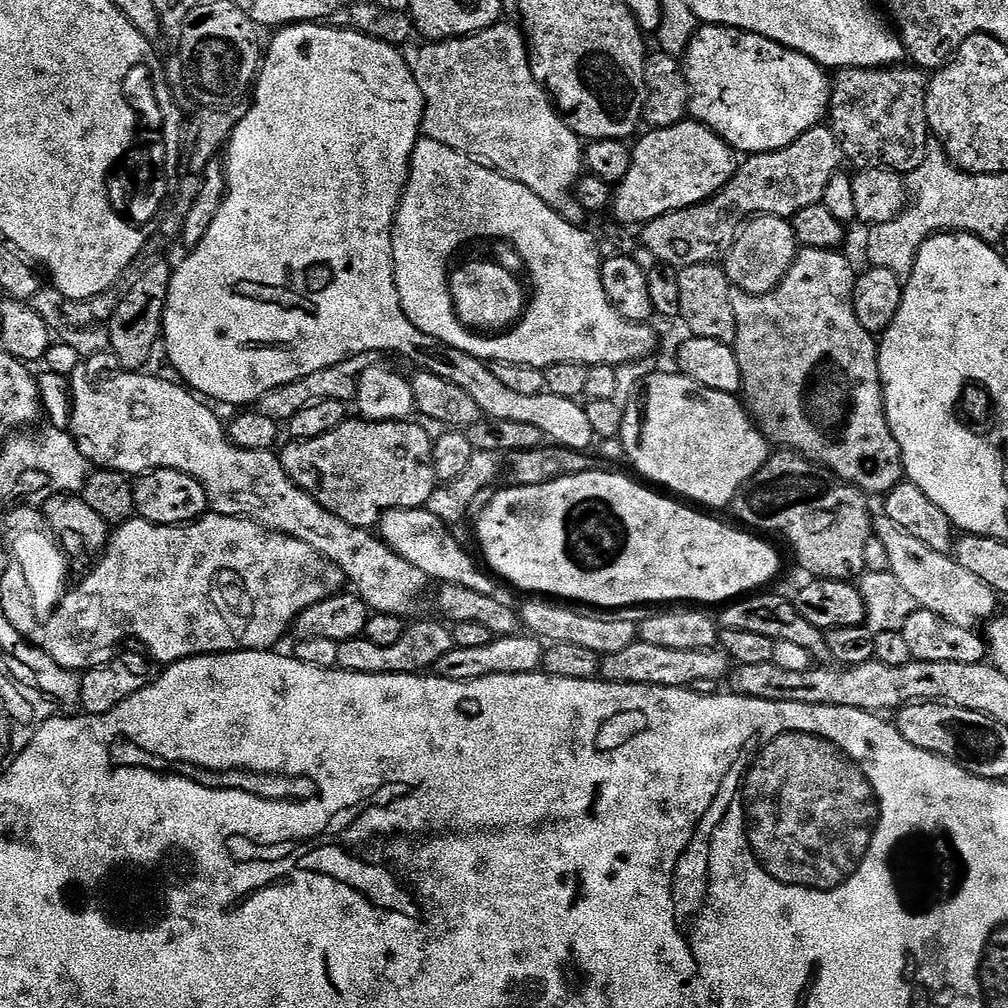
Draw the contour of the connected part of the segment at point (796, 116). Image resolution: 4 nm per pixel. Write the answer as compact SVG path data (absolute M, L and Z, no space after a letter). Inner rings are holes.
M697 27L684 51L682 67L688 83L688 111L691 119L698 124L705 124L737 153L782 150L806 134L806 130L817 127L825 119L830 107L830 76L825 69L806 54L740 28Z

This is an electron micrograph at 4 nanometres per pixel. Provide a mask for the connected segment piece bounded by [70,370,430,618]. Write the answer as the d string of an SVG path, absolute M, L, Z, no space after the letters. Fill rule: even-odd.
M77 370L70 376L71 383L71 425L70 432L74 437L77 445L83 449L84 457L88 460L89 465L95 466L97 469L108 468L111 472L120 472L129 478L139 478L145 472L155 472L157 468L169 468L170 470L178 470L182 474L190 474L204 485L206 494L208 495L208 503L211 511L218 516L240 516L243 520L252 520L255 524L268 528L271 532L281 532L290 538L296 538L298 542L304 542L306 546L313 548L319 556L325 556L332 564L337 564L340 573L345 578L347 587L351 589L355 595L373 613L381 612L382 614L390 614L401 618L407 617L407 612L416 604L416 599L424 592L424 587L430 584L428 575L422 570L418 570L418 566L414 566L410 562L406 562L406 558L402 558L395 552L389 544L377 538L369 529L359 528L358 526L350 526L346 522L342 522L342 518L338 518L334 514L330 514L330 510L323 508L317 500L308 492L303 492L300 487L293 482L289 476L284 473L284 467L281 466L279 459L271 451L255 452L254 450L242 450L238 446L234 446L232 441L226 435L225 425L220 424L220 420L207 408L209 405L203 399L197 398L187 387L181 386L179 383L171 384L168 380L159 380L156 376L144 376L143 371L125 372L116 370L113 376L100 376L95 380L92 376L83 376L83 371Z

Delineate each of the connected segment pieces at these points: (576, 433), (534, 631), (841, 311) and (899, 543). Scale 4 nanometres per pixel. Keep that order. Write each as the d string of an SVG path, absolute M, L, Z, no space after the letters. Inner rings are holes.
M324 22L290 24L279 29L273 36L276 37L273 38L268 52L266 48L263 53L262 63L254 80L256 93L252 96L252 105L244 117L241 115L237 119L232 137L226 145L228 165L226 162L222 168L226 191L223 193L220 208L209 228L203 231L199 243L191 249L190 252L193 252L180 265L175 265L172 279L168 281L168 295L164 297L162 344L163 347L168 347L168 360L176 367L177 374L181 376L179 379L193 393L209 401L252 406L275 388L298 382L318 370L343 365L343 360L348 360L351 356L360 356L363 352L393 352L396 356L416 356L420 352L419 371L438 374L438 378L446 378L446 382L454 382L454 386L466 390L466 394L474 398L478 410L487 419L526 422L530 426L538 426L538 430L542 430L542 434L553 445L561 448L587 449L590 433L586 414L576 400L558 398L547 390L538 394L517 394L515 390L509 390L503 382L498 382L498 378L494 378L491 367L485 361L474 358L462 350L442 350L434 338L424 336L422 330L413 326L402 310L396 289L396 277L392 271L392 225L396 223L396 207L400 205L404 183L408 180L408 164L412 161L412 151L422 136L424 99L422 90L418 90L418 82L414 78L409 61L404 61L400 57L401 49L386 42L378 42L366 34L358 34L345 28L333 28Z
M528 598L518 608L518 620L524 624L531 635L541 641L553 644L569 644L582 646L585 650L594 650L601 658L610 654L618 654L618 650L626 650L626 646L636 643L638 628L628 620L615 620L612 614L593 614L580 606L565 606L548 598ZM589 612L589 613L588 613ZM596 615L596 616L591 616Z
M800 248L797 251L790 270L782 282L774 290L770 290L766 294L761 296L751 296L745 292L733 291L732 305L734 306L734 322L736 323L736 343L734 345L736 350L736 357L738 358L738 366L742 370L742 382L744 383L742 389L742 400L746 405L746 411L749 416L752 417L753 424L759 428L761 434L763 434L765 440L771 442L773 445L779 446L784 450L791 450L799 452L800 455L805 456L807 460L812 460L822 468L827 468L829 472L833 472L839 480L844 481L845 484L852 484L855 488L859 488L861 492L865 494L873 494L872 492L880 492L879 494L886 494L894 488L894 486L900 484L903 481L903 464L901 462L901 451L898 450L898 442L894 442L894 438L890 434L890 426L888 420L885 417L884 410L884 387L880 385L880 371L878 370L878 340L873 333L865 330L863 326L858 322L858 318L854 314L854 306L852 305L852 295L854 294L854 286L856 285L856 278L858 275L857 269L852 269L852 264L843 256L843 251L840 250L818 250L817 248Z
M882 514L875 517L874 536L886 546L890 571L894 578L919 607L938 614L938 618L946 618L946 622L954 622L954 626L973 630L979 629L980 623L983 625L997 615L998 593L986 586L982 578L970 574L970 570L964 569L949 553L930 550L926 542L910 538L906 530L898 530L898 526L894 526L894 522L890 522L890 518Z

